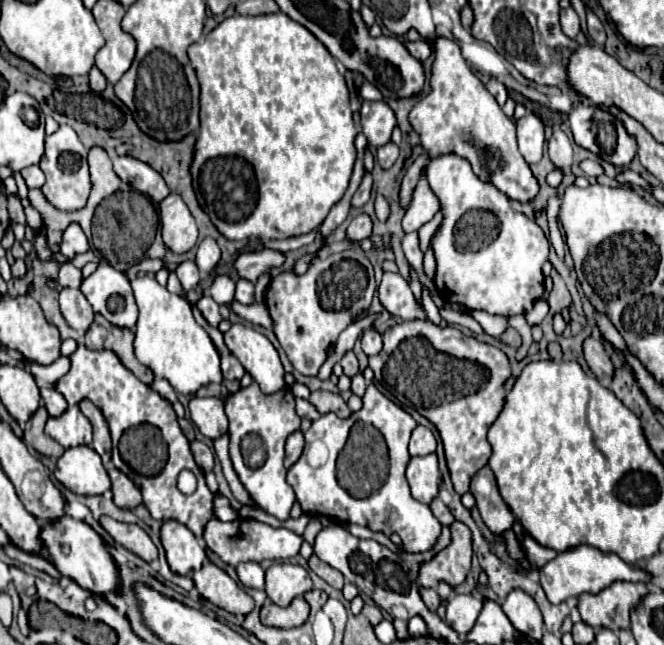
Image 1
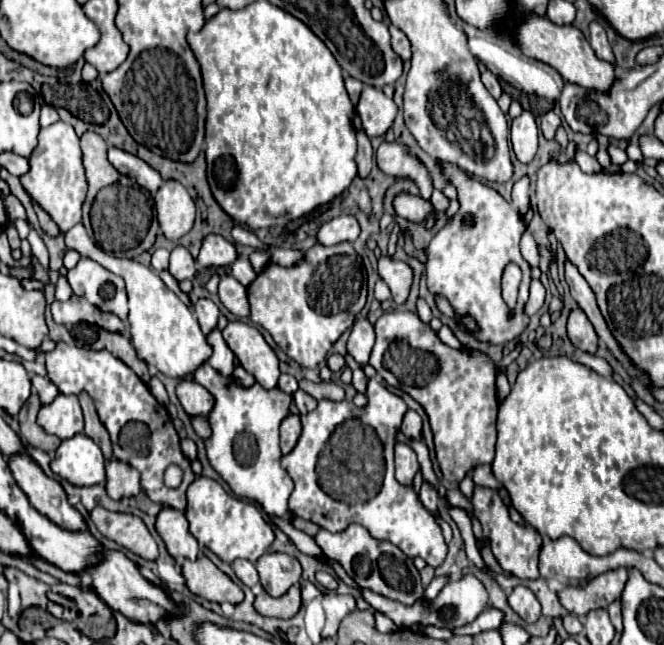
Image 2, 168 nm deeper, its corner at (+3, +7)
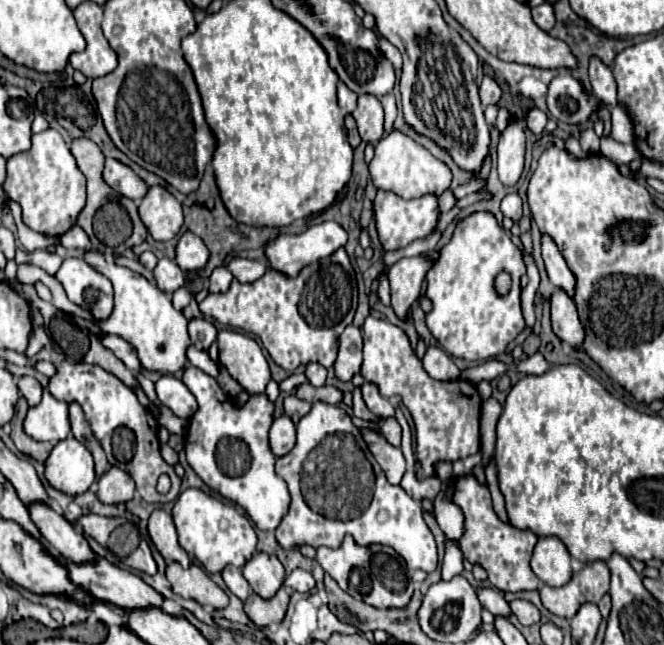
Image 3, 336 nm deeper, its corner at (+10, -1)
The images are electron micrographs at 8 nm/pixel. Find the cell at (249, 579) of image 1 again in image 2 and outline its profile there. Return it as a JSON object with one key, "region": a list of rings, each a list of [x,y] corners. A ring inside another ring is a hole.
{"region":[[[235,559],[235,561],[231,563],[231,567],[233,567],[235,575],[239,577],[239,581],[245,583],[247,587],[253,587],[253,585],[259,583],[257,569],[255,569],[255,565],[253,565],[251,561],[247,561],[247,559]]]}

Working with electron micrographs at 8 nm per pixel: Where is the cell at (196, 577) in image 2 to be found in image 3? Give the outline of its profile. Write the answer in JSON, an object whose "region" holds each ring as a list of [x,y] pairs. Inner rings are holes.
{"region":[[[168,561],[166,577],[172,585],[172,591],[184,599],[194,599],[200,605],[212,605],[214,609],[228,607],[228,595],[198,565],[182,569],[178,563]]]}

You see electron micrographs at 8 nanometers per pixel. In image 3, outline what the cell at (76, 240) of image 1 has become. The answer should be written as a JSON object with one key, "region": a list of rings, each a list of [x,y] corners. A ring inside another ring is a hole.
{"region":[[[88,251],[84,261],[92,265],[98,273],[108,277],[114,285],[114,313],[100,323],[100,329],[106,333],[120,335],[132,343],[138,351],[138,359],[146,371],[176,373],[186,365],[186,349],[192,345],[188,335],[188,321],[182,311],[172,307],[172,301],[158,287],[148,283],[142,275],[120,267],[110,259],[106,261],[98,251]]]}

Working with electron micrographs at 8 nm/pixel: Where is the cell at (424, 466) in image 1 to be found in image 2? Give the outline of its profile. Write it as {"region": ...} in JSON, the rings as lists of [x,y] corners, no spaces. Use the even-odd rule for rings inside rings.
{"region":[[[395,443],[395,477],[399,483],[413,485],[413,477],[419,471],[419,461],[415,451],[405,443]]]}

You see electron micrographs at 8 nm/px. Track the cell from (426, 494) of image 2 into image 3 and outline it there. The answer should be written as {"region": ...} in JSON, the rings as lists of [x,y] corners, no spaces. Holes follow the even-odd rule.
{"region":[[[406,471],[400,487],[416,501],[422,501],[422,499],[434,499],[440,491],[440,481],[430,477],[430,479],[424,479],[424,481],[418,481],[414,471]]]}

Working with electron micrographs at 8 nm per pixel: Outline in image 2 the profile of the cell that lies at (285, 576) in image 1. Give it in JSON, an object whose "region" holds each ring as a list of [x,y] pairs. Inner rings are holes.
{"region":[[[263,553],[257,559],[255,569],[263,589],[271,597],[281,597],[291,585],[295,585],[295,575],[301,575],[299,561],[287,553]]]}

